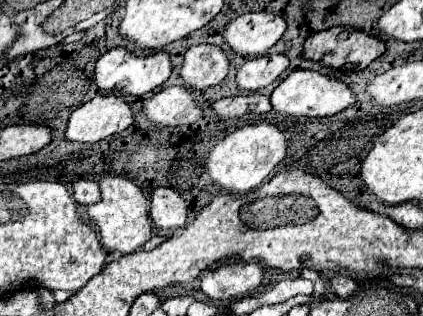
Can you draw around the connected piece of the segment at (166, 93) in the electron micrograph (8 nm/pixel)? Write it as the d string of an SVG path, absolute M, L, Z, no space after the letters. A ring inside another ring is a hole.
M166 87L144 103L144 115L162 127L178 127L196 123L202 107L186 87Z

